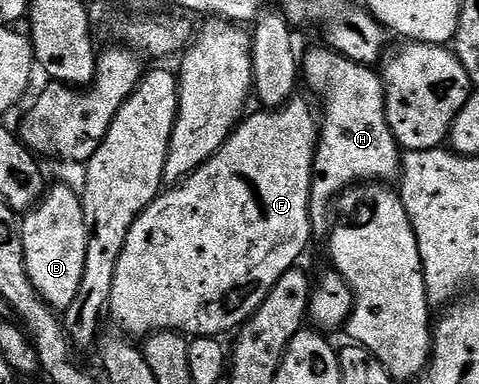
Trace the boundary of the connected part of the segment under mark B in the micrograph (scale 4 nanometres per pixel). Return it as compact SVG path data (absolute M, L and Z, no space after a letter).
M68 185L51 186L36 207L23 214L19 227L26 271L34 291L51 309L63 311L70 307L86 267L86 215L81 194Z

